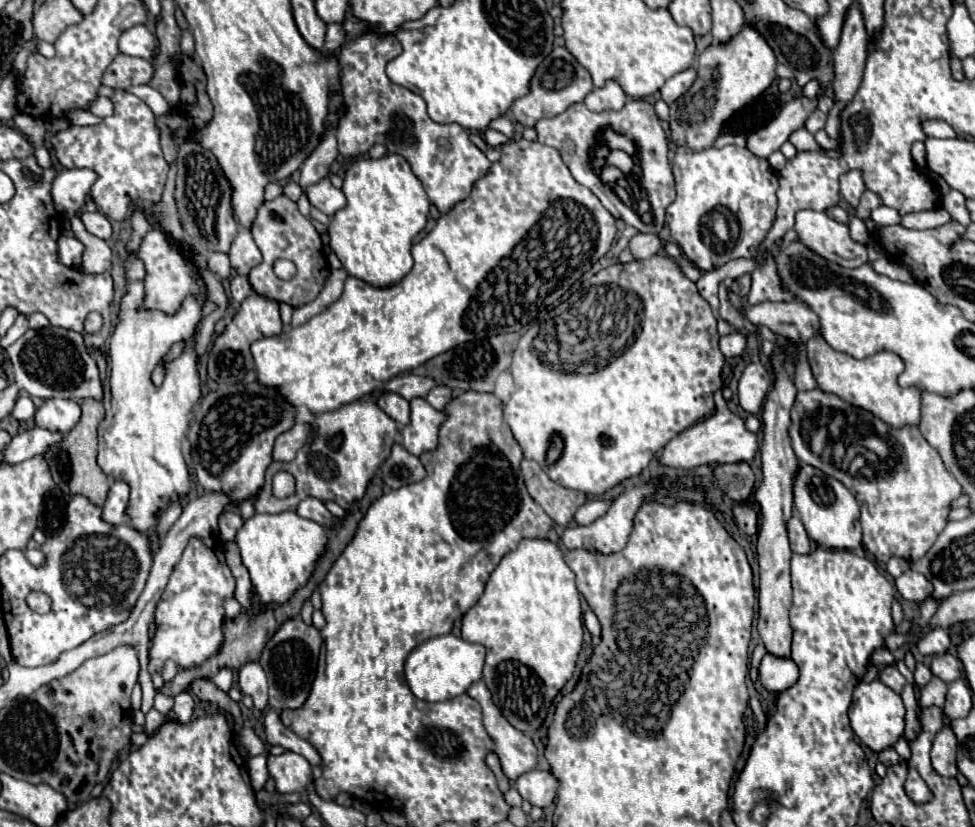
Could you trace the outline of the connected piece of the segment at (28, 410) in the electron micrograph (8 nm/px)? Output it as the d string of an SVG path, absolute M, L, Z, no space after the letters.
M29 396L17 398L15 408L13 408L11 414L13 414L17 420L29 420L29 418L33 418L33 414L35 414L35 404L33 404L33 400L31 400Z

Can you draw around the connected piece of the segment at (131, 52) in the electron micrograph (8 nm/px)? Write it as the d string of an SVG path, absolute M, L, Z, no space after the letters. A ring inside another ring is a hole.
M133 26L125 30L119 38L119 52L127 56L151 60L155 48L157 48L157 40L145 26Z

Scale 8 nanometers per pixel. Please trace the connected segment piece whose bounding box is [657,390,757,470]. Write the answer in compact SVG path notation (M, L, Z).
M721 390L714 394L715 414L707 420L701 420L683 432L679 432L671 442L667 442L659 454L657 460L661 466L667 468L697 468L705 464L729 464L729 462L751 462L757 452L757 436L745 430L745 422L729 412L727 401L723 398Z

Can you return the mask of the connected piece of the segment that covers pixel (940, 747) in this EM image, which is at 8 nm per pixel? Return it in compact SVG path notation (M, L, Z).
M945 724L935 734L935 740L933 740L933 746L931 746L931 762L933 762L933 768L941 776L955 776L957 774L955 754L957 754L957 738L953 734L951 724Z

